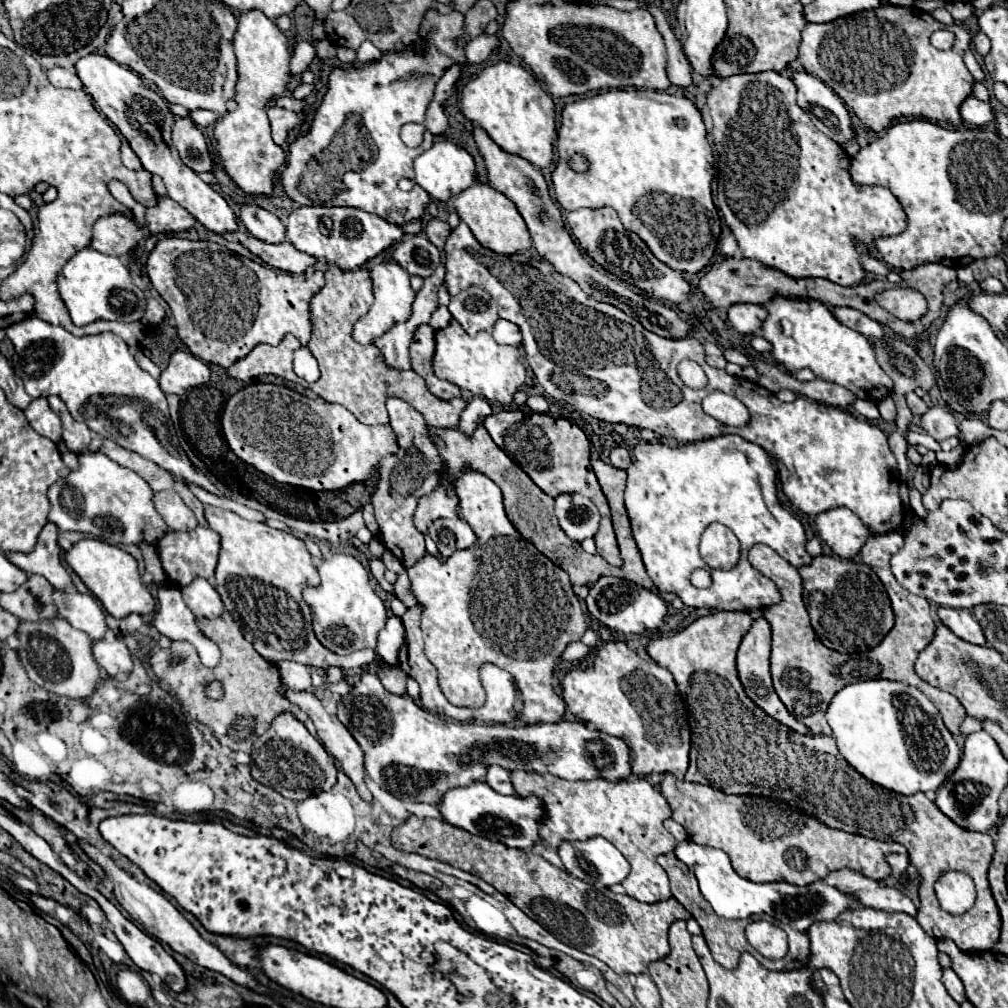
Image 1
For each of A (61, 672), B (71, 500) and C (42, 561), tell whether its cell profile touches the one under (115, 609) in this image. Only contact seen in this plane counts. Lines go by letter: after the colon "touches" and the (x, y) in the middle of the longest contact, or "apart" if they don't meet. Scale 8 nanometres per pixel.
A: apart
B: touches (103, 540)
C: touches (65, 562)

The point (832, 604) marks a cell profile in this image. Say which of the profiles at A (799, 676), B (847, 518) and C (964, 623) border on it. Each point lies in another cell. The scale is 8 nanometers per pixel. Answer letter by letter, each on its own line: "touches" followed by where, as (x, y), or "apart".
A: touches (814, 629)
B: touches (846, 557)
C: apart

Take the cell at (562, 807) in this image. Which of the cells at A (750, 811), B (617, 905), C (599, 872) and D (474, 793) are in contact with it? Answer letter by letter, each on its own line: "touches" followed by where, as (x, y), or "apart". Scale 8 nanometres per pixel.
A: touches (666, 800)
B: touches (646, 902)
C: touches (606, 840)
D: touches (542, 811)

